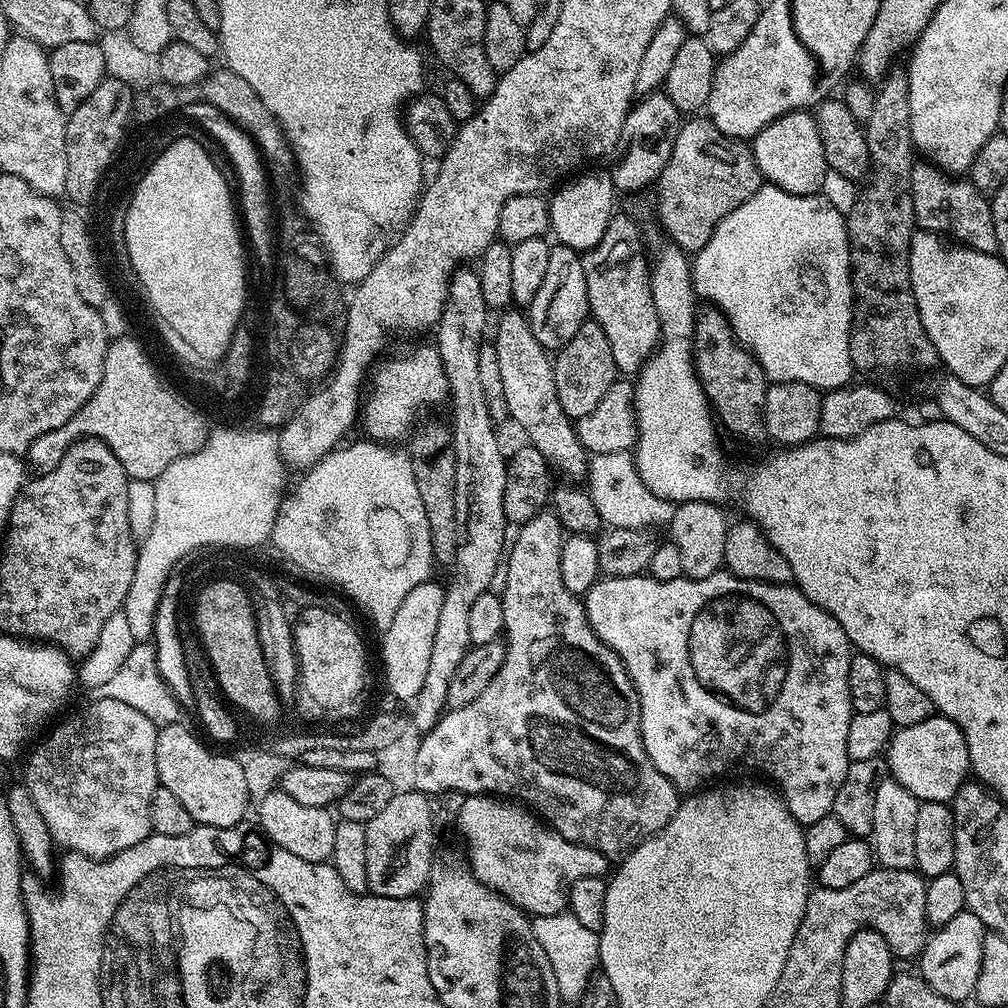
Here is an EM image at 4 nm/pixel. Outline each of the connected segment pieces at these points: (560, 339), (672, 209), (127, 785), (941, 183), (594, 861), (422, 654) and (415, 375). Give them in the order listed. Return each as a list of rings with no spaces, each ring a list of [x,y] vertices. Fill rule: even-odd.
[[[559,242],[552,244],[546,279],[542,281],[538,294],[534,294],[534,302],[527,305],[526,315],[534,330],[534,338],[538,338],[541,346],[549,350],[563,348],[570,338],[574,338],[574,334],[578,334],[578,326],[582,326],[590,316],[581,253]]]
[[[688,118],[681,123],[674,150],[670,150],[670,162],[666,162],[655,189],[656,212],[668,235],[665,237],[689,254],[700,252],[710,242],[718,222],[762,187],[751,147],[722,134],[712,120],[696,119],[700,118]]]
[[[114,698],[85,705],[81,712],[65,715],[65,720],[27,753],[22,784],[30,790],[30,798],[34,798],[42,819],[50,826],[53,841],[59,847],[61,844],[61,849],[95,860],[107,860],[153,835],[152,799],[160,782],[156,765],[158,726],[150,722],[146,714]]]
[[[913,163],[912,201],[917,229],[939,232],[941,236],[951,238],[965,248],[973,248],[979,252],[996,252],[992,205],[989,197],[973,186],[971,179],[957,178],[955,175],[941,172],[935,164]]]
[[[472,794],[458,820],[468,843],[466,860],[474,875],[525,914],[549,916],[565,911],[574,882],[604,876],[609,871],[609,857],[562,838],[519,803],[492,794]]]
[[[435,579],[423,580],[406,598],[402,598],[402,606],[394,614],[394,622],[383,629],[384,636],[384,676],[388,679],[387,691],[393,692],[401,702],[415,701],[418,690],[422,690],[422,682],[426,682],[426,669],[430,667],[430,649],[434,647],[434,629],[438,626],[438,613],[442,610],[442,598],[445,585],[435,584]]]
[[[432,342],[410,349],[401,360],[390,361],[377,374],[376,385],[370,388],[363,397],[358,420],[361,425],[364,423],[363,435],[367,439],[389,446],[395,445],[395,440],[407,441],[413,435],[423,408],[432,408],[443,400],[445,403],[450,396],[440,351]]]

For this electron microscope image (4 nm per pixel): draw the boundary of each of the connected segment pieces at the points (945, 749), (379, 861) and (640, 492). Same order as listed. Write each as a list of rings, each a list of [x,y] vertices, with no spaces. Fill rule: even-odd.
[[[934,714],[918,726],[896,728],[886,749],[886,772],[921,802],[948,804],[970,776],[970,758],[962,730],[950,718]]]
[[[415,790],[397,791],[396,795],[390,798],[389,804],[377,814],[374,818],[370,818],[370,822],[364,825],[366,830],[366,878],[368,879],[368,892],[373,896],[385,896],[386,898],[406,898],[411,896],[413,898],[419,897],[421,893],[427,889],[429,880],[432,879],[432,869],[434,867],[434,859],[432,860],[432,847],[436,844],[436,828],[432,825],[432,804],[427,795],[423,792]],[[404,832],[410,832],[410,844],[402,844],[400,836],[404,836]]]
[[[631,451],[614,454],[598,454],[588,461],[586,491],[598,506],[598,514],[610,528],[651,528],[659,529],[659,524],[671,525],[677,505],[670,500],[663,500],[649,490],[646,482],[636,469],[636,462]]]

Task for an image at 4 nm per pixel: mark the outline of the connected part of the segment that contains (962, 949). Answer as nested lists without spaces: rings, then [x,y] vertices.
[[[970,911],[959,912],[950,922],[939,925],[924,941],[924,951],[918,957],[919,975],[931,988],[938,990],[942,998],[957,1002],[971,997],[978,986],[978,970],[982,970],[982,942],[986,929],[982,918]]]

